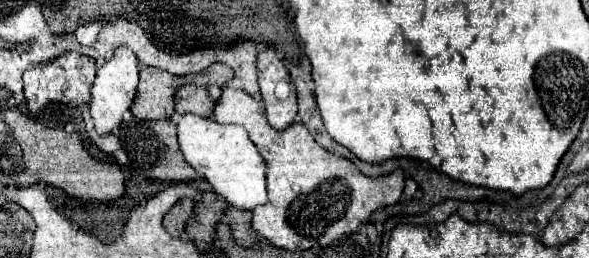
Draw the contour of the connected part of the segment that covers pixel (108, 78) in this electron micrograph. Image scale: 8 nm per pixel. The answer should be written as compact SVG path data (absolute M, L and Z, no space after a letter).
M117 47L113 55L97 69L93 87L91 87L91 101L89 101L89 111L95 123L95 129L99 135L105 135L113 131L121 119L123 113L129 109L135 93L137 93L137 83L139 83L139 69L137 69L137 57L133 51L127 47Z

